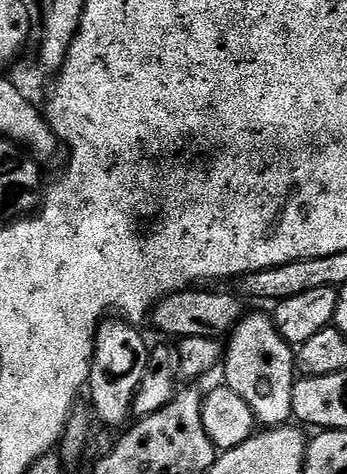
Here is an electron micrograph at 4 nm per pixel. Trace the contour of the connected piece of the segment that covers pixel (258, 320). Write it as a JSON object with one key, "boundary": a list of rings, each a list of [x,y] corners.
{"boundary":[[[252,313],[240,318],[232,328],[222,353],[223,384],[230,387],[254,411],[257,422],[264,427],[289,424],[292,416],[292,392],[298,380],[298,357],[293,346],[278,331],[275,320],[264,313]]]}

